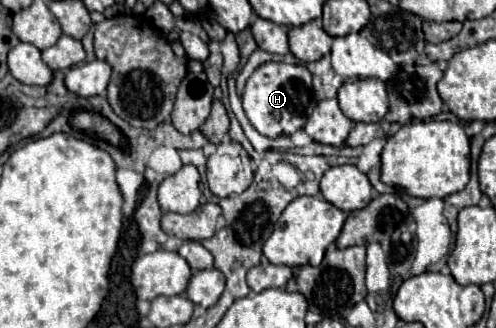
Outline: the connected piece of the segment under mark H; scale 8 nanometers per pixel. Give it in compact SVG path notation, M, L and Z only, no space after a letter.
M263 63L249 77L245 91L241 95L243 109L251 125L261 135L271 139L279 135L293 135L295 131L303 129L311 99L313 99L313 85L311 85L309 69L291 63Z

